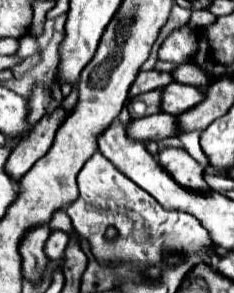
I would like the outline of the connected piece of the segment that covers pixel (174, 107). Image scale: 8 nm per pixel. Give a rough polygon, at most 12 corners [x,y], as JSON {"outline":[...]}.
{"outline":[[173,81],[163,89],[161,109],[181,115],[199,105],[205,91]]}

